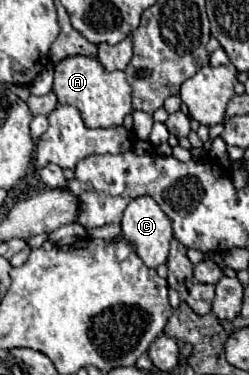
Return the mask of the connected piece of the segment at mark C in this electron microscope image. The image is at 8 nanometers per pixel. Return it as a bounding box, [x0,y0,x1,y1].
[119,195,173,269]

